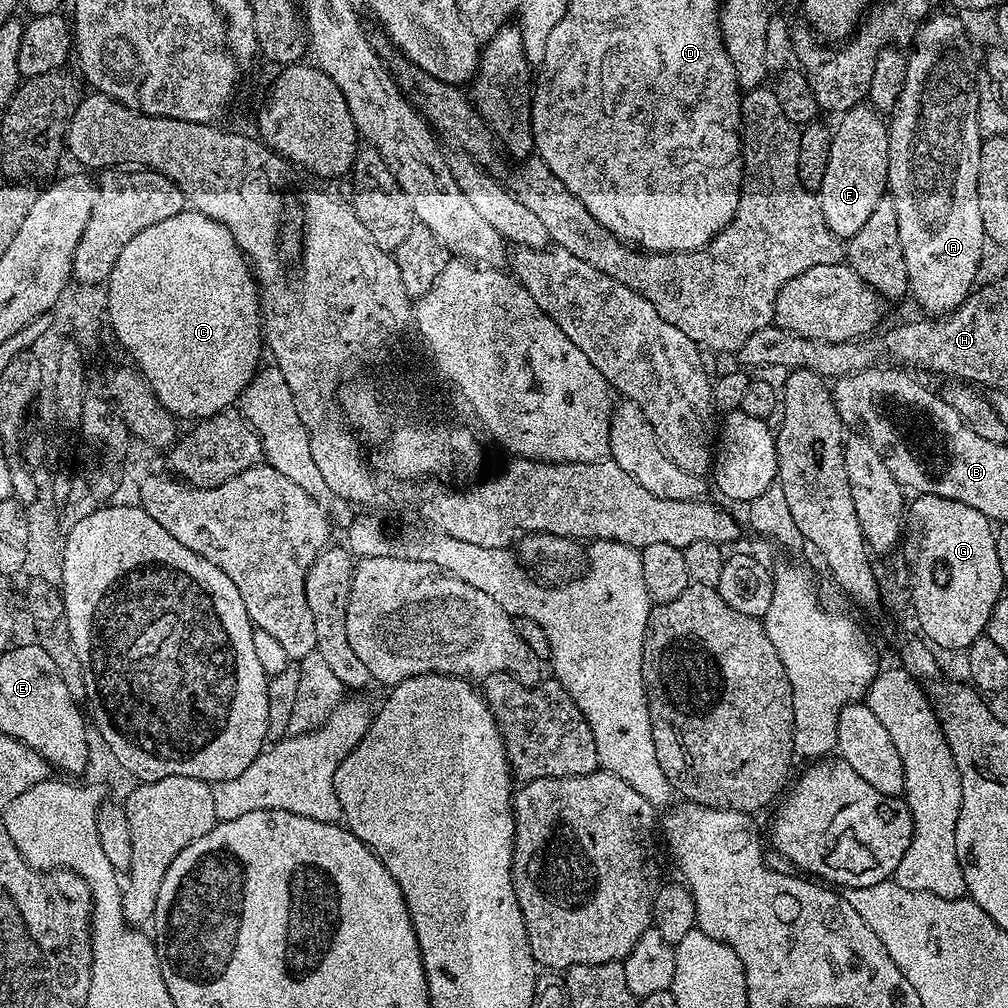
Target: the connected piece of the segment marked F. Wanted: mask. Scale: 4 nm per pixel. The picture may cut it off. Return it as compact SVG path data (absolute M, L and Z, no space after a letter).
M866 106L851 108L840 125L835 125L828 161L818 189L818 215L833 236L847 242L865 225L867 218L882 204L888 186L888 129L885 121Z

